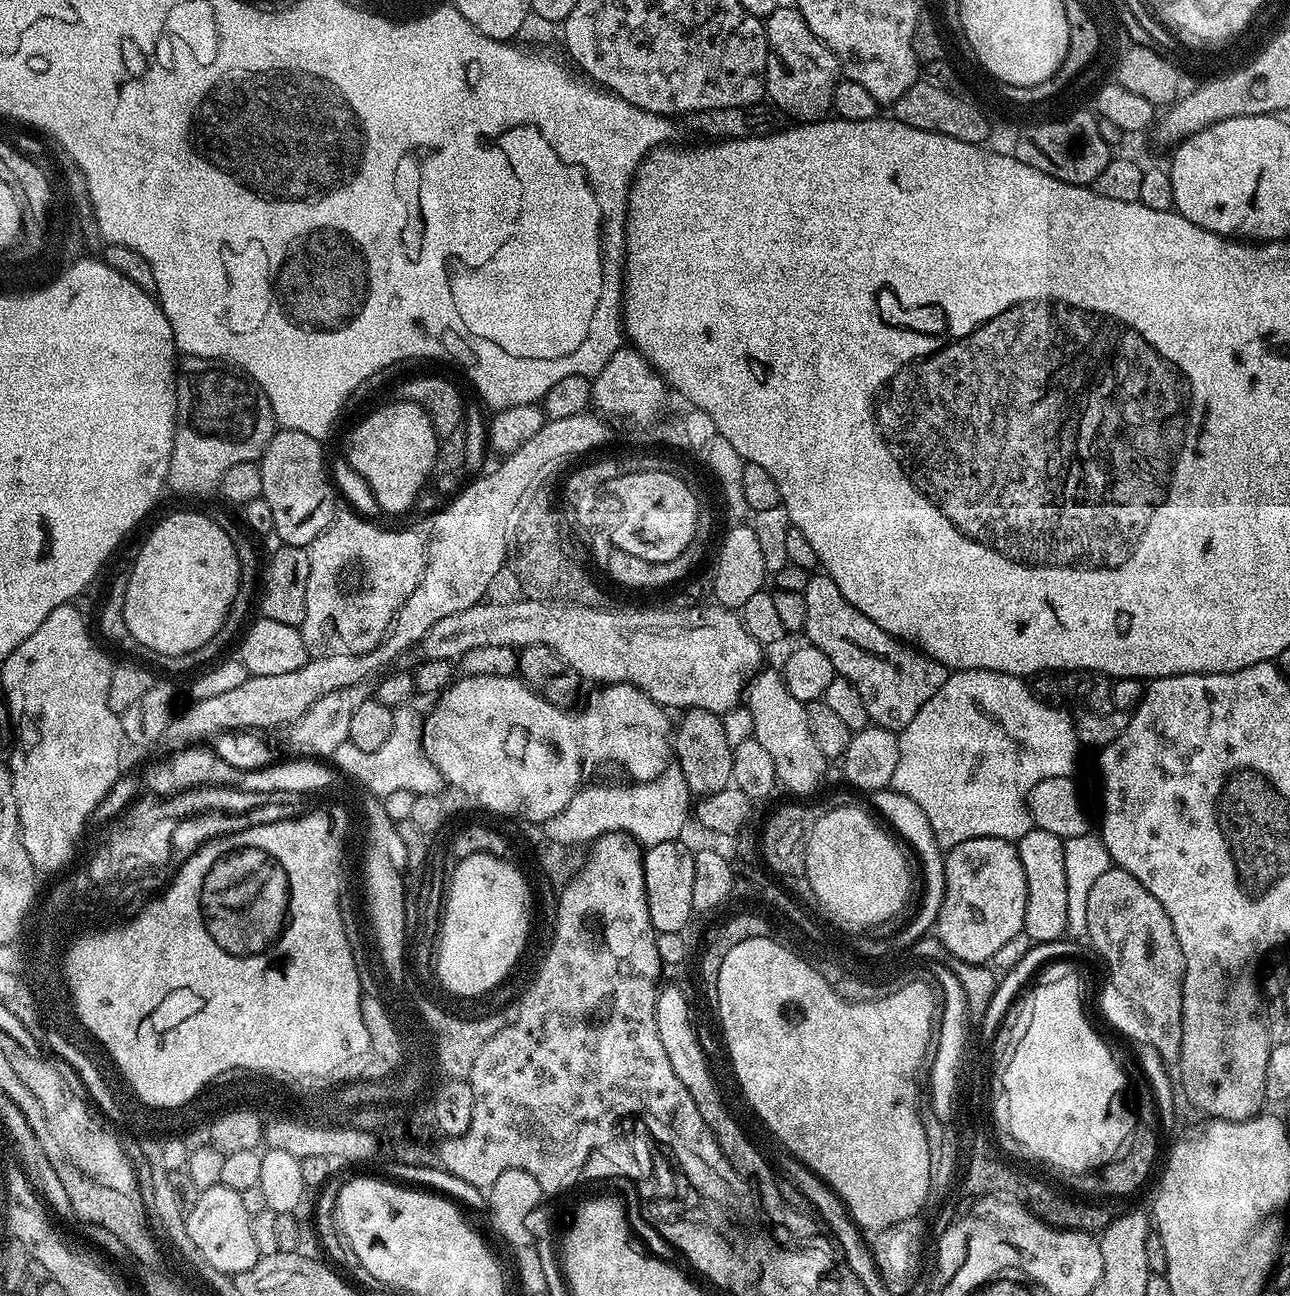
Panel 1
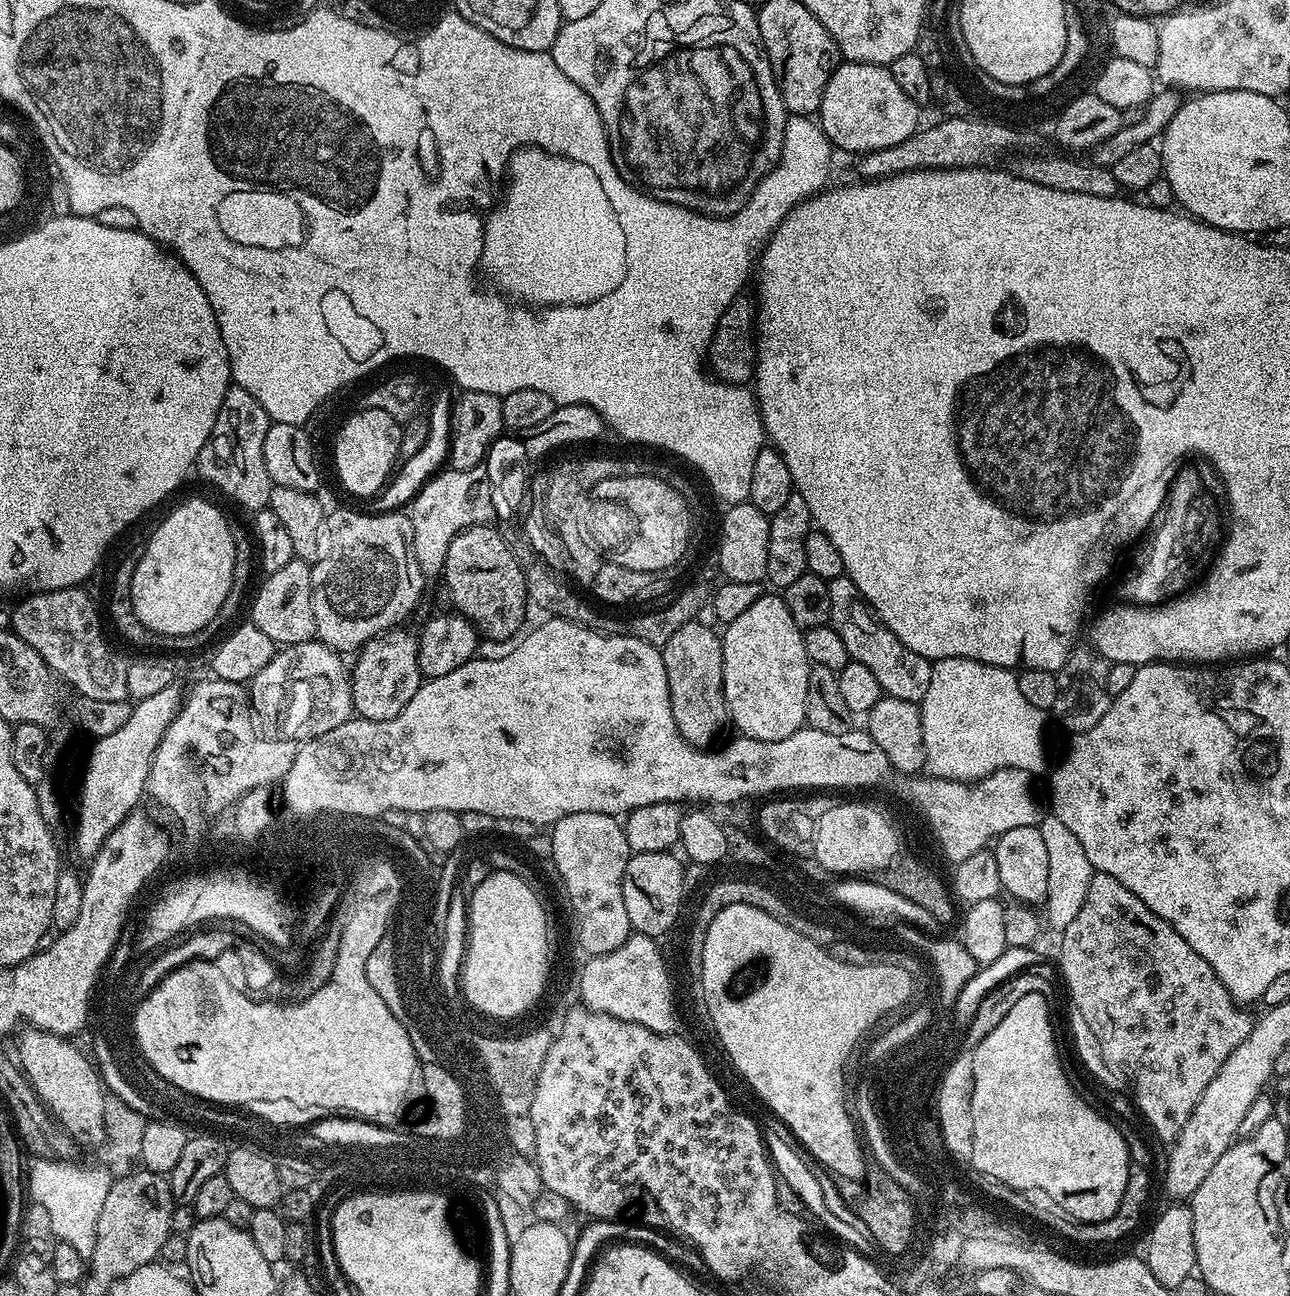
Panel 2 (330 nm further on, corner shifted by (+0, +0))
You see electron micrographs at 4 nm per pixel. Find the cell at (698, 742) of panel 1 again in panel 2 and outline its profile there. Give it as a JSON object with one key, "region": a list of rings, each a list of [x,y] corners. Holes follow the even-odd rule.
{"region":[[[699,619],[686,622],[666,642],[662,649],[666,678],[670,690],[670,710],[674,714],[674,726],[678,726],[678,734],[686,738],[686,742],[694,748],[707,749],[708,744],[729,723],[728,703],[724,697],[724,641],[719,631],[715,632],[708,624],[700,624]]]}

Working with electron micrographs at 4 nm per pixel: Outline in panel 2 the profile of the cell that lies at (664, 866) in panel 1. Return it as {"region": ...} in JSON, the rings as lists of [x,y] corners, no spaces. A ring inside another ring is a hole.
{"region":[[[671,851],[637,852],[628,857],[622,882],[622,902],[626,902],[626,918],[630,918],[633,929],[641,936],[660,938],[682,916],[677,901],[681,901],[681,891],[686,887],[684,868],[680,865],[681,857],[672,855],[676,854]]]}

